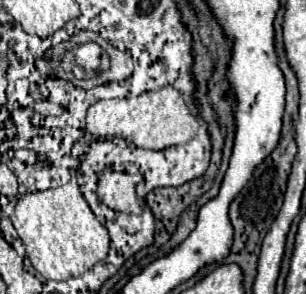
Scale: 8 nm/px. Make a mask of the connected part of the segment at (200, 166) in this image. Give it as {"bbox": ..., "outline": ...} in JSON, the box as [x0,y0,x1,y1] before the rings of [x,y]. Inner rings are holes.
{"bbox":[138,125,210,189],"outline":[[[202,125],[196,133],[195,137],[186,145],[186,147],[175,147],[171,146],[162,151],[153,151],[153,150],[144,150],[142,151],[144,155],[140,157],[140,174],[144,173],[144,167],[152,167],[152,163],[154,163],[154,173],[148,173],[148,177],[144,177],[144,179],[148,179],[148,181],[142,181],[140,185],[138,185],[138,189],[148,189],[148,185],[154,185],[154,189],[159,188],[156,187],[156,183],[160,181],[160,183],[174,183],[174,185],[164,185],[164,187],[177,187],[180,186],[192,179],[200,177],[200,175],[204,175],[204,171],[208,169],[208,165],[210,165],[210,139],[208,139],[208,131],[206,131],[206,125]]]}

